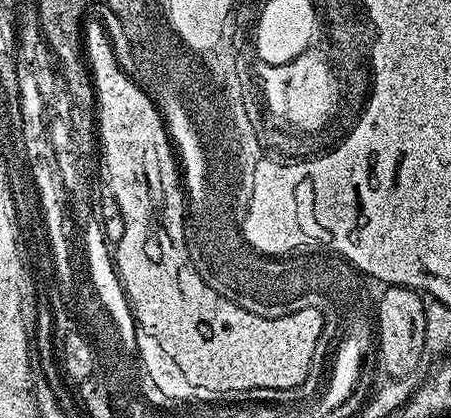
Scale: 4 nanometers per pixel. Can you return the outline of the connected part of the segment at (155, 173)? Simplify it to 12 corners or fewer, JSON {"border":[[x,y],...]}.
{"border":[[84,21],[116,270],[169,400],[300,386],[321,313],[248,316],[194,271],[179,157]]}

